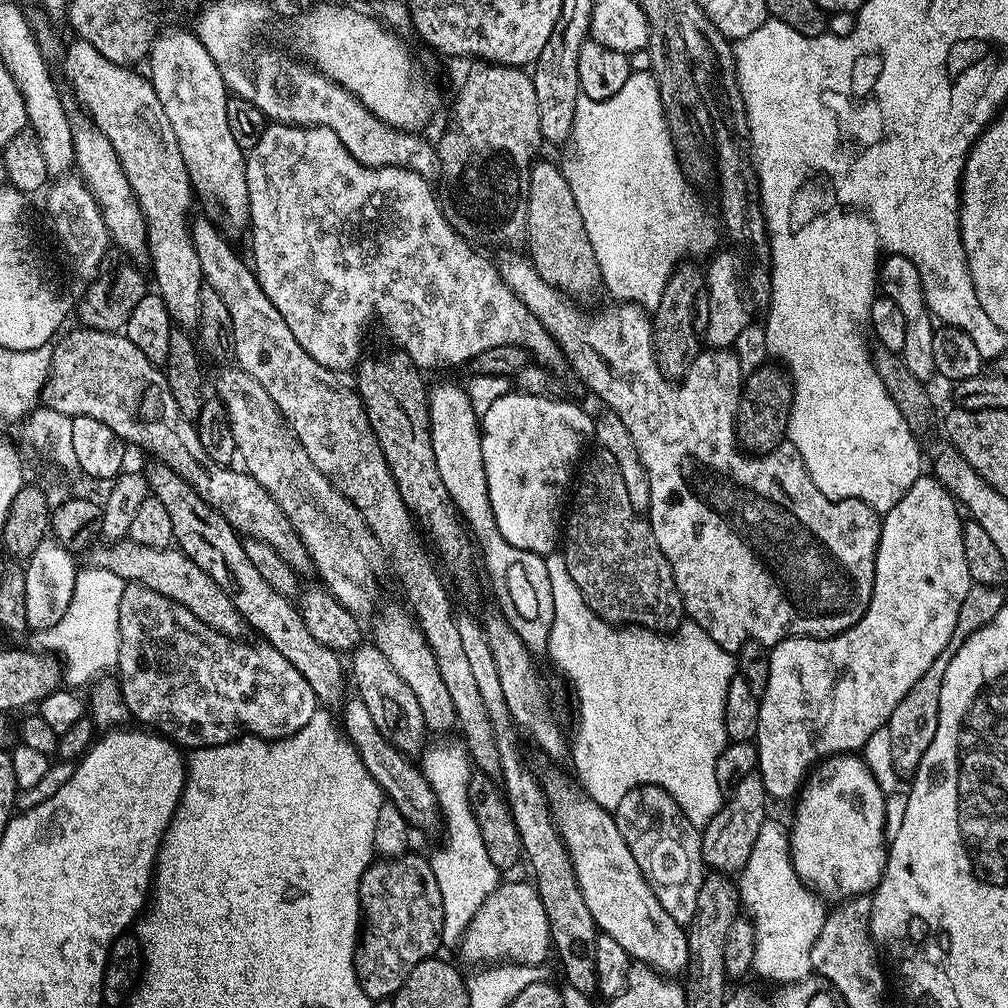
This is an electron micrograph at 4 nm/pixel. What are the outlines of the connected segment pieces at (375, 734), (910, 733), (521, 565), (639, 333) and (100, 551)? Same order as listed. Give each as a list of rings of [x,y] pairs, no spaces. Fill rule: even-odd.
[[[349,697],[343,703],[341,710],[340,724],[342,730],[358,750],[360,761],[366,766],[366,770],[374,778],[374,782],[379,783],[381,791],[400,810],[400,814],[404,816],[411,827],[430,829],[434,820],[439,821],[441,819],[442,813],[437,802],[437,796],[430,784],[426,782],[423,771],[417,765],[415,767],[412,764],[414,762],[409,757],[382,736],[378,728],[374,726],[370,710],[366,709],[366,704],[362,702],[360,697]]]
[[[973,584],[972,589],[966,594],[966,599],[962,602],[962,610],[958,610],[958,622],[954,626],[954,634],[950,638],[950,642],[944,647],[942,654],[938,654],[934,666],[930,666],[930,670],[926,670],[926,674],[922,674],[922,678],[918,678],[918,682],[914,682],[914,686],[906,694],[906,698],[902,698],[902,702],[898,702],[898,706],[894,706],[894,714],[890,714],[886,727],[890,734],[890,746],[894,746],[894,766],[897,773],[915,773],[916,768],[922,762],[922,754],[926,754],[930,742],[934,742],[934,730],[938,730],[938,718],[940,717],[938,698],[942,690],[942,678],[946,674],[948,660],[959,650],[962,642],[966,642],[966,638],[970,638],[970,634],[974,634],[979,628],[989,624],[994,618],[994,614],[998,614],[998,610],[1002,610],[1002,606],[1006,603],[1006,596],[1003,596],[999,592],[1000,590],[999,587],[990,584]]]
[[[444,380],[441,384],[432,384],[428,389],[428,413],[430,414],[430,442],[434,442],[434,463],[438,466],[438,474],[442,477],[442,483],[446,486],[446,494],[450,494],[453,504],[456,505],[456,510],[460,518],[466,523],[467,529],[474,533],[475,541],[478,543],[484,554],[484,564],[488,567],[488,574],[492,578],[492,588],[496,591],[496,600],[498,610],[506,618],[506,622],[510,622],[510,626],[516,634],[524,642],[533,654],[544,654],[548,650],[548,639],[550,638],[550,626],[554,622],[554,598],[550,595],[550,574],[546,574],[546,562],[543,556],[534,554],[530,550],[518,550],[518,546],[510,546],[510,542],[506,542],[506,538],[502,538],[502,534],[498,530],[498,522],[494,522],[494,510],[490,506],[490,490],[486,486],[486,466],[482,462],[482,438],[480,437],[480,422],[481,417],[474,414],[474,406],[468,397],[467,387],[463,383],[451,384],[450,381]]]
[[[504,250],[498,259],[500,277],[510,286],[510,290],[518,297],[528,312],[538,318],[538,322],[556,339],[556,345],[564,353],[567,367],[576,371],[576,376],[604,403],[603,407],[609,412],[618,414],[622,418],[626,430],[630,430],[630,438],[634,438],[634,447],[638,449],[638,458],[642,458],[642,466],[646,470],[646,478],[650,482],[650,502],[646,519],[654,530],[654,538],[658,538],[658,546],[662,554],[672,567],[672,573],[676,579],[676,585],[680,596],[684,599],[684,611],[687,619],[692,620],[718,646],[722,646],[727,652],[737,653],[748,640],[757,640],[766,645],[779,644],[787,636],[837,636],[839,632],[845,632],[850,626],[854,626],[866,614],[870,606],[870,598],[874,590],[874,570],[876,569],[876,551],[880,541],[881,513],[875,512],[870,505],[861,500],[832,500],[810,478],[806,466],[802,462],[802,454],[793,444],[787,442],[777,443],[776,447],[765,451],[763,454],[746,454],[736,438],[736,411],[740,401],[740,389],[742,387],[742,371],[740,372],[740,360],[735,356],[735,351],[726,348],[711,348],[701,350],[696,355],[696,360],[690,366],[690,370],[679,382],[673,382],[664,376],[656,365],[654,350],[652,349],[652,321],[649,313],[637,304],[625,304],[623,302],[609,303],[609,308],[601,312],[587,312],[587,307],[581,306],[571,296],[567,296],[562,290],[550,286],[538,274],[536,267],[532,265],[527,255]]]
[[[125,538],[111,541],[111,543],[97,543],[91,552],[92,566],[108,568],[111,573],[118,574],[118,577],[125,582],[139,582],[142,586],[186,606],[190,614],[194,614],[196,618],[206,622],[206,626],[218,630],[223,636],[240,638],[243,637],[243,632],[246,632],[242,614],[234,606],[234,602],[230,602],[226,590],[222,590],[222,586],[218,586],[218,582],[214,582],[214,578],[210,578],[210,574],[206,574],[206,570],[198,566],[198,562],[191,560],[179,548],[142,546],[138,542]]]

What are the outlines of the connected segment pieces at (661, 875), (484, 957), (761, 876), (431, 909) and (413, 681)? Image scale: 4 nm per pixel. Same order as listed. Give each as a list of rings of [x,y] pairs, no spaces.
[[[644,785],[630,790],[629,794],[616,804],[612,813],[619,834],[625,839],[634,862],[637,863],[651,889],[654,890],[655,897],[658,898],[666,914],[679,924],[688,925],[696,912],[699,888],[706,875],[706,865],[701,854],[701,829],[690,822],[682,808],[670,798],[668,792],[656,785]]]
[[[512,880],[509,884],[501,882],[490,898],[478,906],[478,914],[474,914],[458,941],[462,959],[476,964],[472,966],[496,966],[508,961],[537,966],[545,963],[544,959],[548,954],[550,956],[552,948],[550,926],[535,883],[527,883],[523,884],[520,880]]]
[[[768,818],[754,841],[750,856],[745,866],[738,873],[739,903],[752,922],[756,931],[754,938],[754,958],[752,966],[755,975],[766,976],[775,982],[793,984],[795,980],[809,979],[812,972],[812,947],[818,938],[818,930],[822,930],[826,915],[825,905],[807,884],[800,881],[800,876],[792,865],[792,853],[788,847],[788,832],[780,829],[774,818]]]
[[[405,854],[395,859],[380,858],[369,864],[360,879],[360,910],[362,931],[356,949],[356,976],[366,996],[374,1002],[395,996],[396,991],[406,982],[410,970],[418,962],[431,960],[442,948],[440,935],[444,925],[442,910],[442,890],[438,890],[436,868],[428,865],[420,856]]]
[[[407,611],[384,612],[380,616],[380,622],[376,626],[376,637],[374,643],[377,648],[386,654],[390,666],[398,670],[398,678],[414,690],[418,698],[418,706],[422,706],[425,725],[436,732],[448,732],[456,724],[456,711],[454,702],[446,690],[446,682],[442,682],[440,668],[436,665],[436,658],[428,646],[423,632],[420,631],[415,619]]]

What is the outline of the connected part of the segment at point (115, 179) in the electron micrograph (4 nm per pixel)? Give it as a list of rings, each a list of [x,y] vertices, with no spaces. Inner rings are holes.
[[[91,122],[77,123],[72,133],[76,151],[75,167],[79,175],[84,177],[84,183],[88,185],[96,201],[100,203],[111,243],[133,258],[140,258],[140,255],[143,257],[148,250],[148,223],[144,221],[144,211],[136,201],[136,195],[122,170],[118,154],[113,150],[106,134],[102,134]]]

